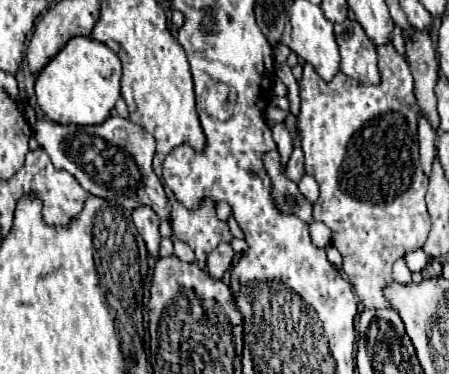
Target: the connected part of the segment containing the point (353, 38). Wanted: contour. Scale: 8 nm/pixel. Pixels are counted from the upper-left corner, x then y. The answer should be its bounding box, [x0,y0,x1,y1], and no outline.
[335,22,379,84]

